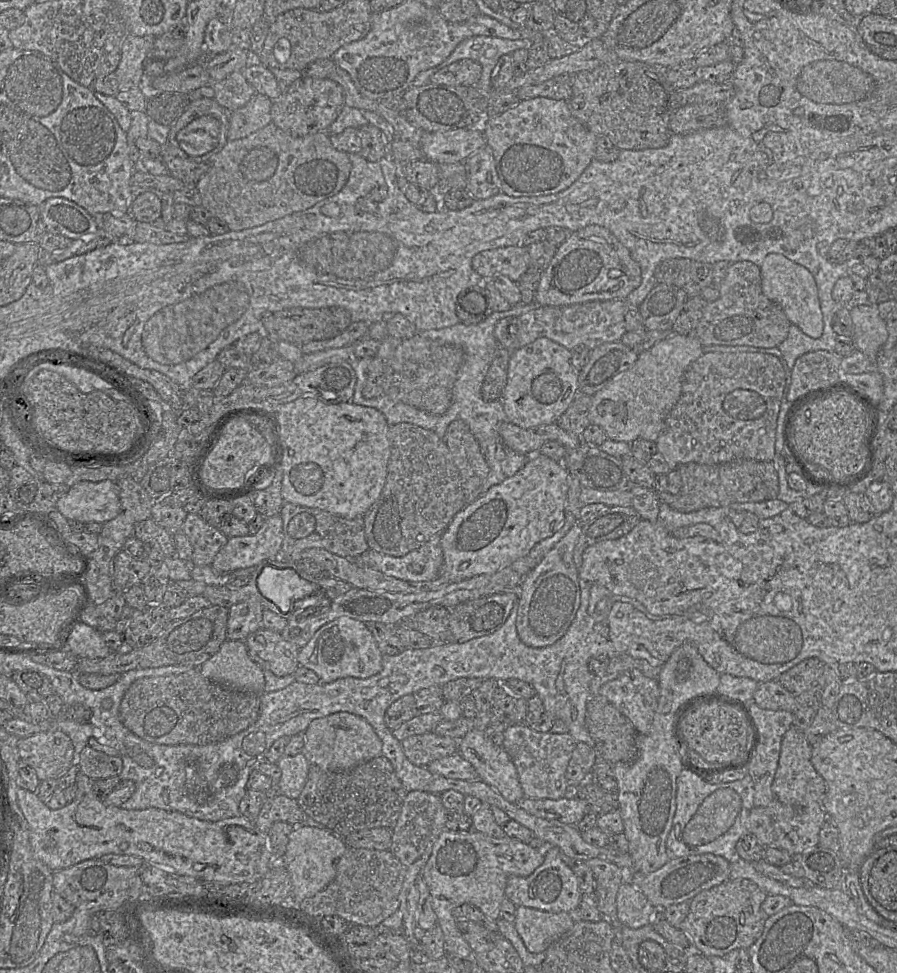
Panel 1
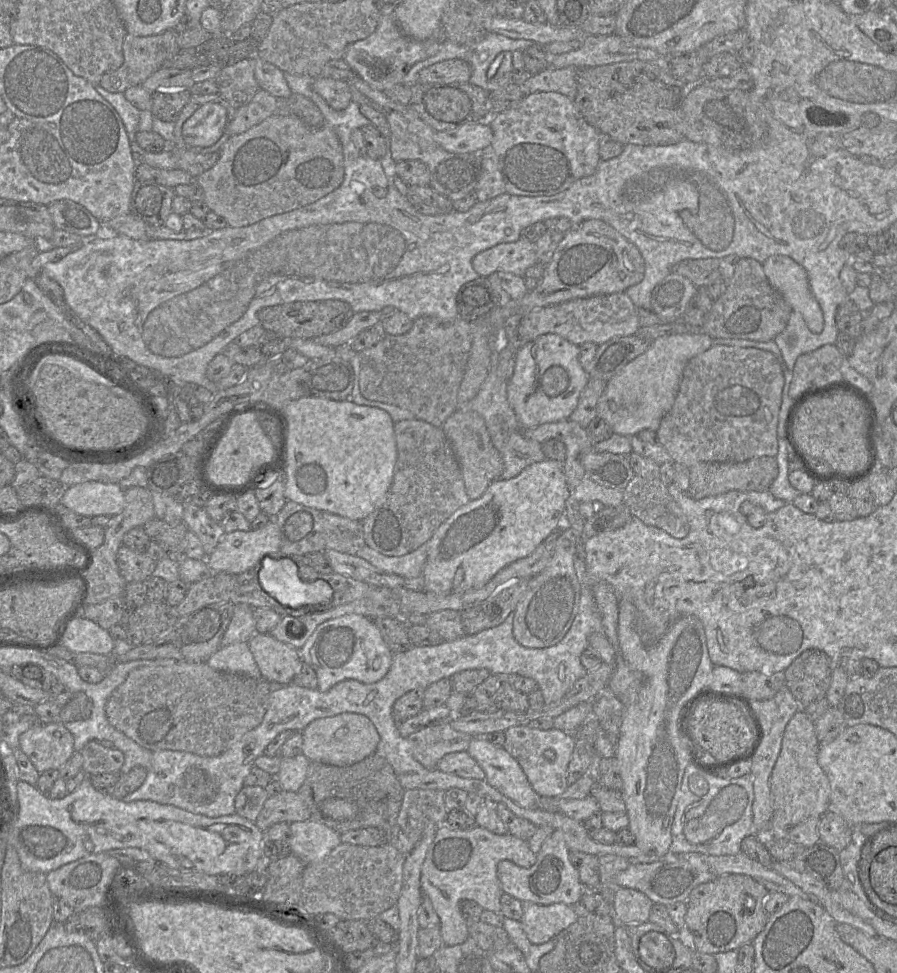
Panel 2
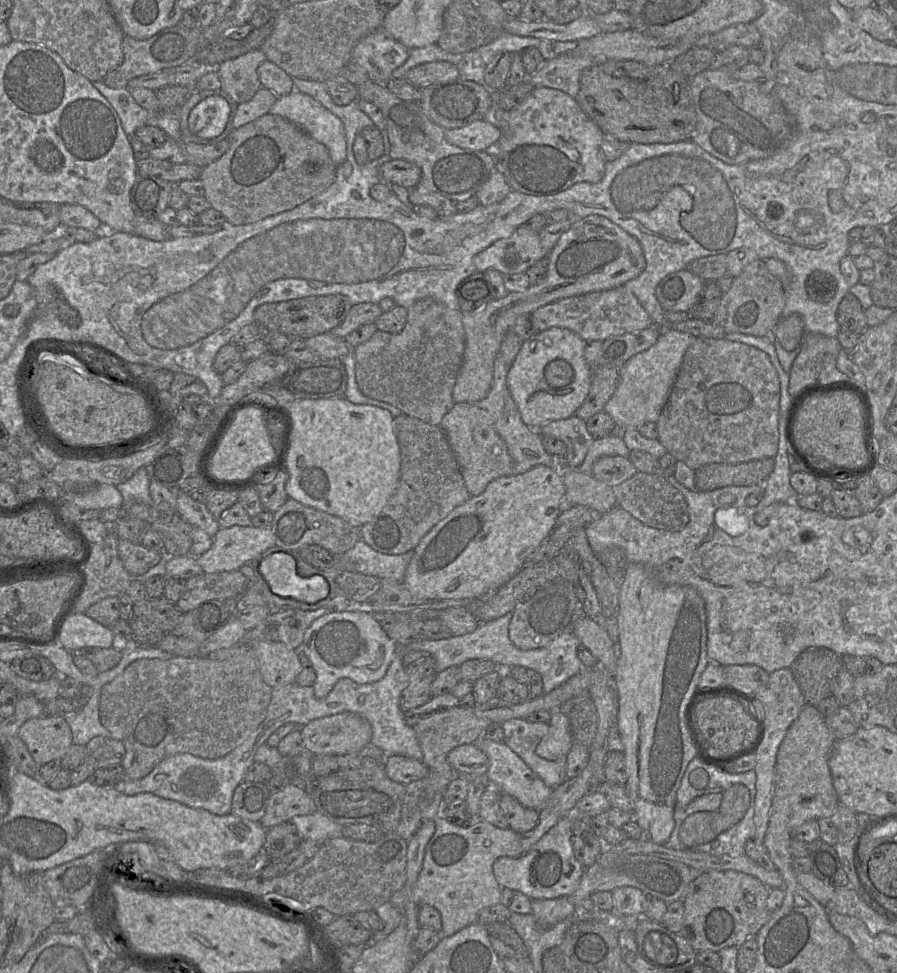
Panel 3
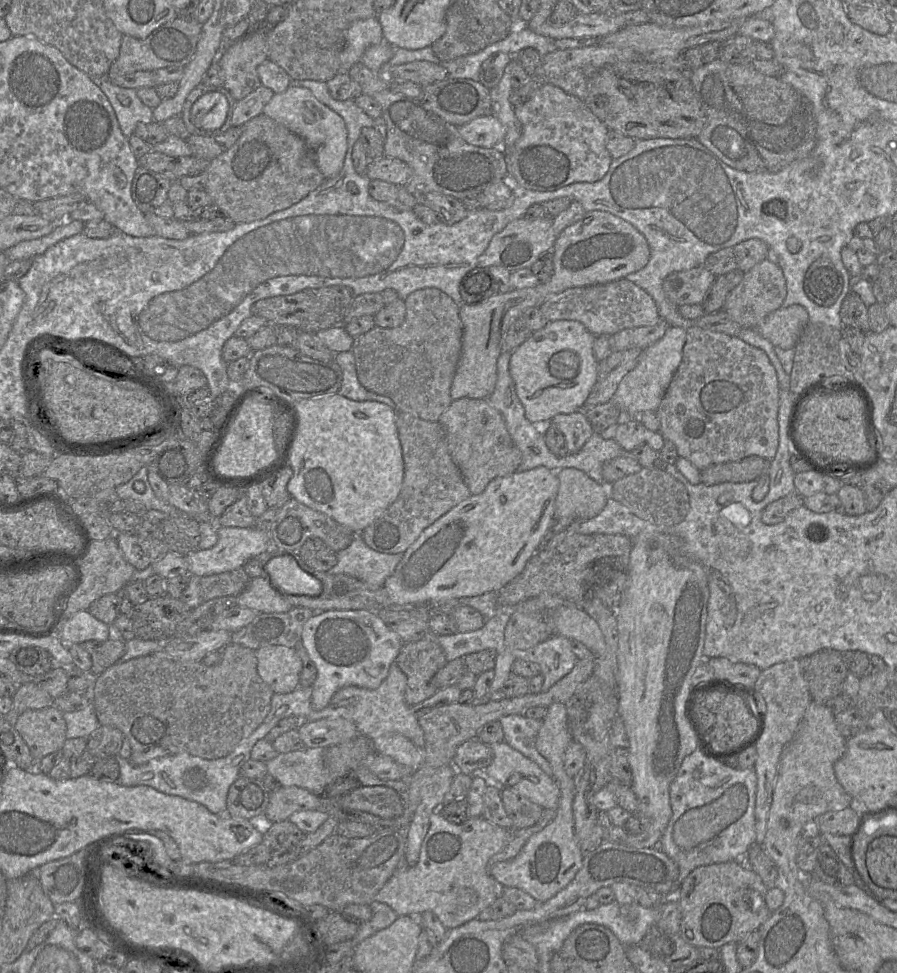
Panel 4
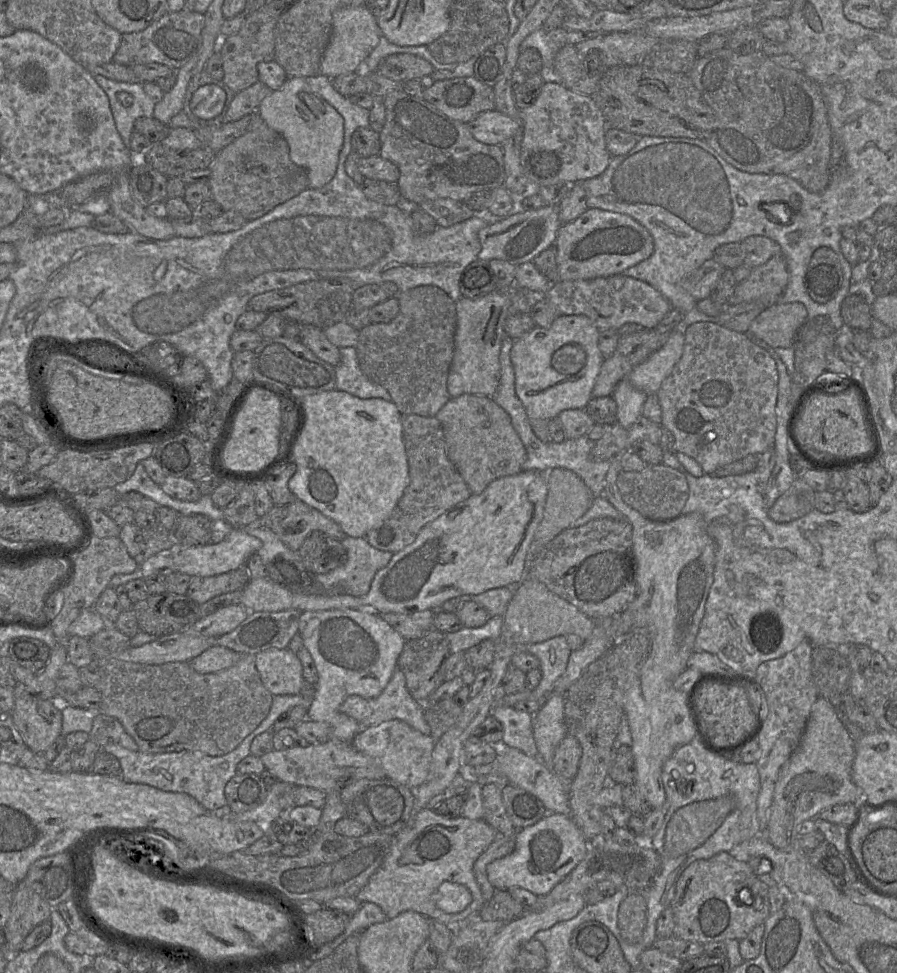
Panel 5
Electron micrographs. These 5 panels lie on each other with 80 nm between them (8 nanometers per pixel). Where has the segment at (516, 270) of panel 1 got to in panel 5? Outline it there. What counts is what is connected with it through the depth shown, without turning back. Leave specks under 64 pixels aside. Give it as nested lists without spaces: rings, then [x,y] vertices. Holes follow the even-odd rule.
[[[546,205],[540,209],[524,210],[500,218],[478,232],[481,244],[478,259],[499,259],[515,266],[531,262],[542,251],[554,245],[560,227],[558,206]]]

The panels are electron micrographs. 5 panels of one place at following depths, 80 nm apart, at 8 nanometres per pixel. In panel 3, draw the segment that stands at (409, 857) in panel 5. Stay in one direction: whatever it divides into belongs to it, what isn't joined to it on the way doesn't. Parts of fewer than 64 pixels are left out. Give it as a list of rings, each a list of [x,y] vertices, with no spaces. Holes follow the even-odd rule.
[[[442,814],[438,815],[434,822],[435,833],[426,846],[422,868],[415,885],[404,885],[391,896],[389,902],[401,911],[409,901],[419,906],[432,906],[441,916],[442,937],[448,937],[476,923],[484,908],[501,903],[503,887],[493,875],[493,863],[504,856],[519,858],[524,851],[520,834],[510,828],[500,829],[479,818],[466,827],[451,824]]]

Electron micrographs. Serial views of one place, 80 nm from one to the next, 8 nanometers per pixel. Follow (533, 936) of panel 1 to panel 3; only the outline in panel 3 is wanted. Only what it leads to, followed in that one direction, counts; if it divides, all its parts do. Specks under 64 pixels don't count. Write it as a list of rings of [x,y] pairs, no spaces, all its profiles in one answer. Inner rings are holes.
[[[568,897],[553,899],[531,899],[531,914],[541,928],[549,928],[571,917],[576,907]]]

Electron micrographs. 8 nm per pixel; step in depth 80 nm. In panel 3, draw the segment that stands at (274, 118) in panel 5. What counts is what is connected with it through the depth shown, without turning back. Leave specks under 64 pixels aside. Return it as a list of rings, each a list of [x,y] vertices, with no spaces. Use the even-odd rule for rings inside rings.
[[[299,91],[278,97],[269,111],[292,122],[325,145],[336,166],[346,158],[346,137],[341,120],[311,96]]]

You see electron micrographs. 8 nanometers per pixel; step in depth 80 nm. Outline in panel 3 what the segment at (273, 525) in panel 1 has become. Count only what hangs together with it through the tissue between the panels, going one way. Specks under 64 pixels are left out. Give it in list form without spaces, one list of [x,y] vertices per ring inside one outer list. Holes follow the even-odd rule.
[[[220,527],[210,549],[196,559],[204,573],[235,571],[273,546],[275,535],[271,527]]]

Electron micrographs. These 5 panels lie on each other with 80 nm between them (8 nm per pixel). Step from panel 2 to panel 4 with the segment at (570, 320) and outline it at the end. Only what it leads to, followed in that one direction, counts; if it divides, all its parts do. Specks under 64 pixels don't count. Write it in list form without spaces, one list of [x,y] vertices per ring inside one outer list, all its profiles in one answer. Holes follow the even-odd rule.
[[[627,278],[592,286],[572,287],[549,297],[540,307],[548,322],[576,320],[595,336],[656,324],[660,315],[653,298]]]

